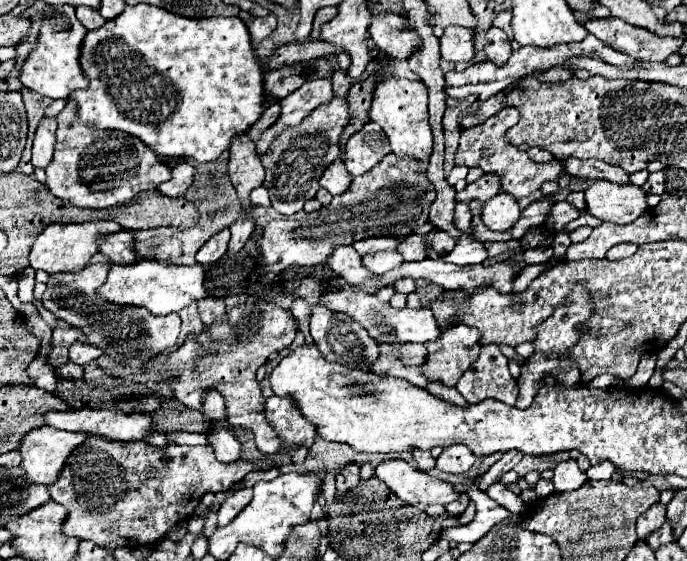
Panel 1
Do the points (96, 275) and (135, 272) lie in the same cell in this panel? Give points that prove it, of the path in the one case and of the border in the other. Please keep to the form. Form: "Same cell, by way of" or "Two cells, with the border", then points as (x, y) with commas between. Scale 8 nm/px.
Two cells, with the border (110, 263), (111, 267), (108, 278), (104, 285), (100, 287), (100, 290), (97, 290), (101, 300), (109, 301), (109, 304), (138, 306), (148, 310)

